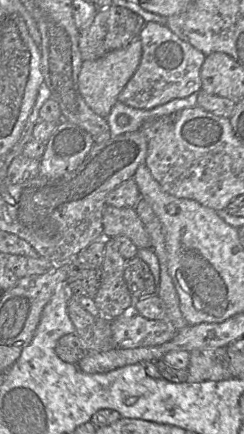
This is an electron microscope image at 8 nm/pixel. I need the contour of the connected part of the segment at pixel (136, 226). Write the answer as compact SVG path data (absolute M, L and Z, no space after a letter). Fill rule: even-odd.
M106 205L103 211L103 237L127 236L141 248L151 248L151 239L134 207Z

